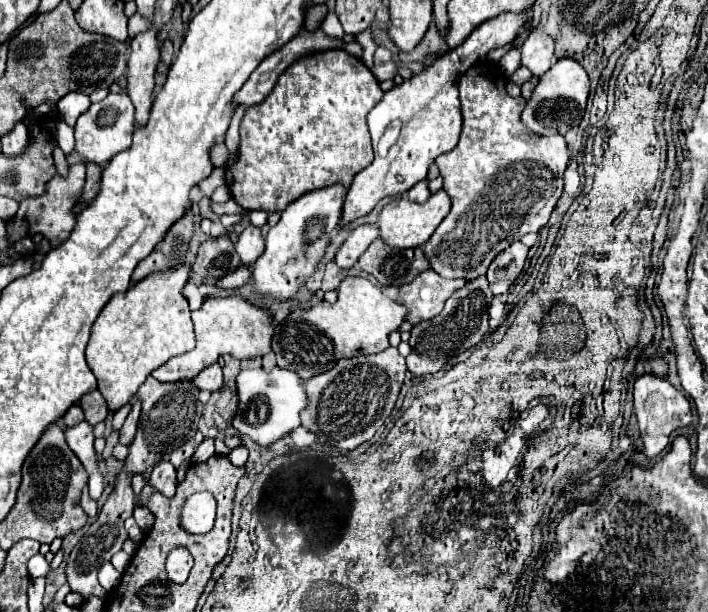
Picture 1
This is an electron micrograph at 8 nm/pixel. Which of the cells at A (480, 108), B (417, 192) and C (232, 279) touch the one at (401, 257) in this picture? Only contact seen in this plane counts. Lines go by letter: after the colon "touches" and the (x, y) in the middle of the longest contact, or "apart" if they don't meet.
A: touches (426, 257)
B: apart
C: apart

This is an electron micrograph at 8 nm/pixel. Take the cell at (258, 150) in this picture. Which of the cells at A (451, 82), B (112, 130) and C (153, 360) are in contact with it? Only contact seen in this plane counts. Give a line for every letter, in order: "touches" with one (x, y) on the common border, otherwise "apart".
A: touches (370, 140)
B: apart
C: apart

